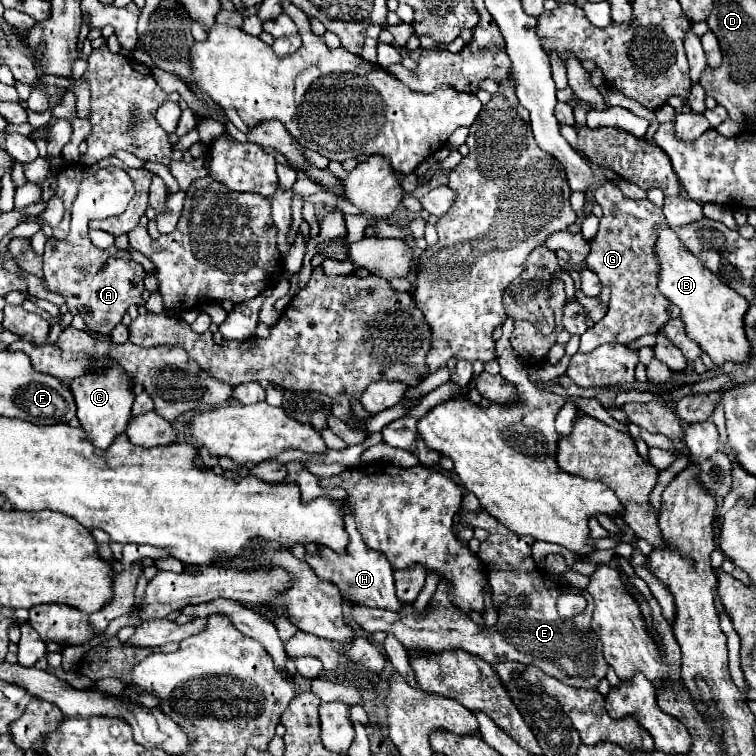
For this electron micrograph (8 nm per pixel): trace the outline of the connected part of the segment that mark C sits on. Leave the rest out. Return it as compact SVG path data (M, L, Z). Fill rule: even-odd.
M108 363L108 369L104 373L88 373L78 379L72 379L70 389L76 399L78 407L78 419L84 427L88 439L98 449L108 449L116 435L124 433L130 419L132 419L132 403L134 403L134 381L130 375L124 375L118 363Z

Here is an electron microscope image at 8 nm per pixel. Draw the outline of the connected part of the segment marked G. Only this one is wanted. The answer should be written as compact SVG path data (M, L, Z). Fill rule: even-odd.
M610 181L598 185L598 191L594 193L594 197L602 205L604 215L600 219L600 229L596 237L590 241L592 251L586 263L600 277L602 285L608 285L612 289L612 295L610 295L610 303L608 303L610 309L606 317L580 337L580 353L590 353L592 349L604 343L630 345L632 341L636 341L646 333L658 333L658 329L666 321L680 316L679 308L674 307L658 291L660 265L654 251L656 239L658 239L656 227L668 225L662 209L648 199L644 201L626 199L622 191ZM612 333L622 333L622 335L612 335Z

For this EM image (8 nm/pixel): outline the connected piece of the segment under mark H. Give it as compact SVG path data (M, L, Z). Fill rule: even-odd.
M346 525L346 531L350 533L350 545L346 549L346 555L338 555L326 547L320 547L320 557L306 555L306 563L316 571L320 579L332 581L346 603L356 603L356 605L366 605L366 607L380 607L380 609L390 609L390 611L400 611L402 603L396 597L394 591L394 575L392 567L386 559L384 553L374 551L364 545L356 525Z

